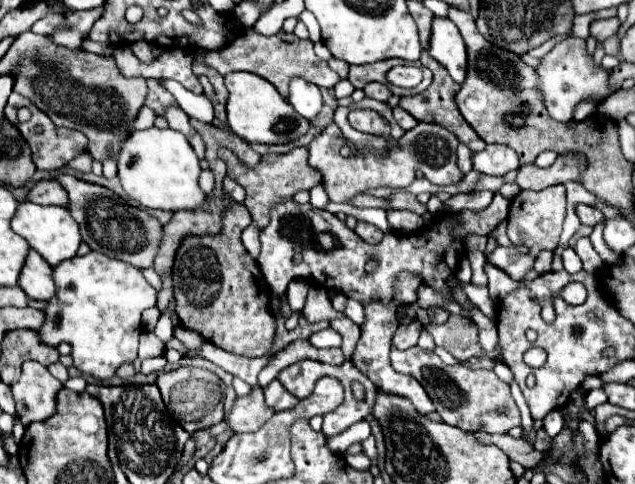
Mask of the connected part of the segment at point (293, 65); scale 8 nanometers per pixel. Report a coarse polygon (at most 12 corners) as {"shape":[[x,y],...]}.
{"shape":[[247,29],[227,49],[195,61],[271,81],[283,99],[301,77],[333,89],[339,75],[313,43]]}

